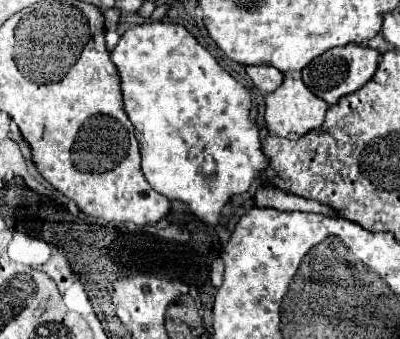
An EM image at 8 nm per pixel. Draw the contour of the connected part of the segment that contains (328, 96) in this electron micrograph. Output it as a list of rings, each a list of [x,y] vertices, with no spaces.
[[[349,43],[345,47],[335,47],[335,49],[325,51],[317,59],[313,59],[301,73],[303,73],[305,85],[317,97],[321,97],[323,101],[327,101],[329,105],[333,105],[333,103],[339,101],[339,97],[349,95],[349,93],[361,89],[375,75],[377,63],[379,63],[379,53],[375,49]]]

